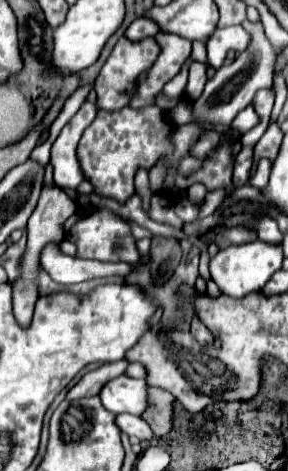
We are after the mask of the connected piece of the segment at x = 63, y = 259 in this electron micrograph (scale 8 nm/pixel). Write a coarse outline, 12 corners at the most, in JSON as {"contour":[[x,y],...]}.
{"contour":[[59,244],[41,250],[43,270],[61,284],[129,276],[125,262],[65,256]]}

